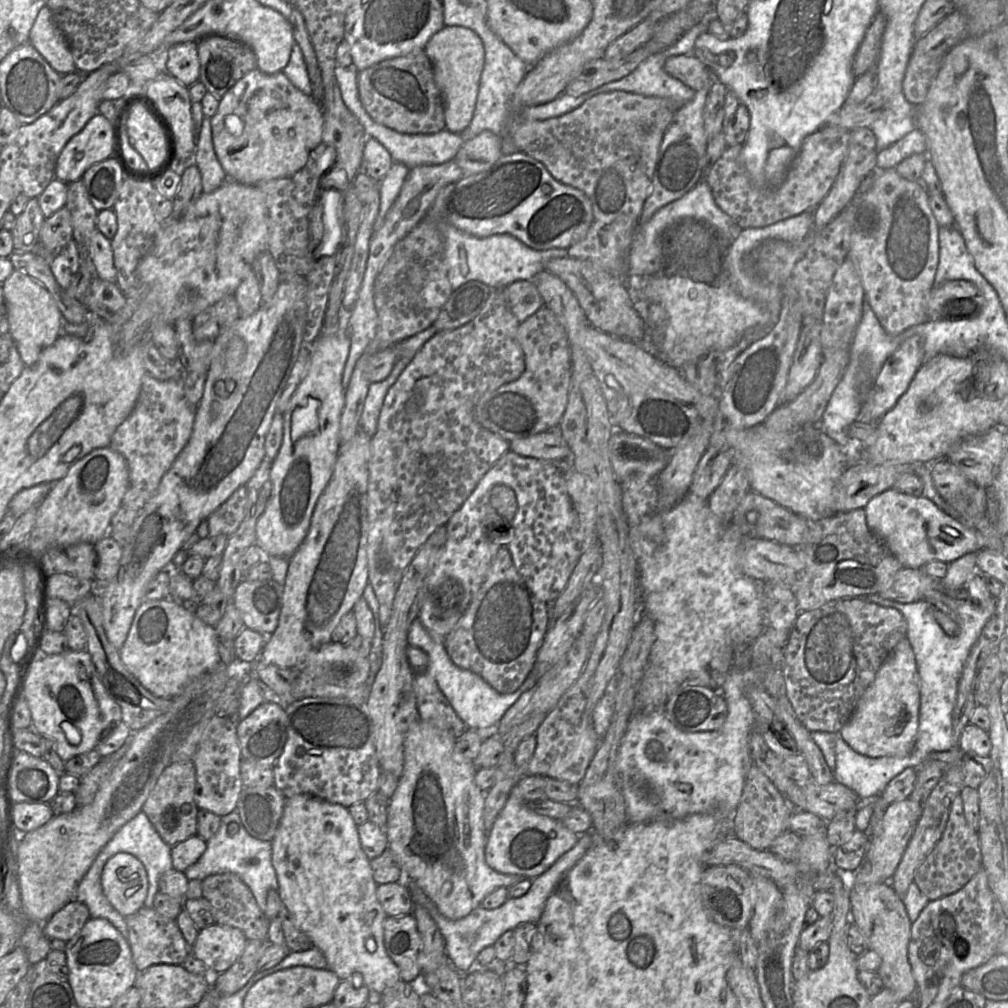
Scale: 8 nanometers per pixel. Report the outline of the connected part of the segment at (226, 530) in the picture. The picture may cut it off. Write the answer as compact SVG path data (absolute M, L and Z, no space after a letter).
M240 486L208 517L208 536L231 536L245 516L246 503L247 487Z

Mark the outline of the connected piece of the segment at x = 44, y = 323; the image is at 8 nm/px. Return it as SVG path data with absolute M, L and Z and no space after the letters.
M14 269L3 282L9 331L25 366L36 363L42 350L61 335L63 317L49 291L23 271Z

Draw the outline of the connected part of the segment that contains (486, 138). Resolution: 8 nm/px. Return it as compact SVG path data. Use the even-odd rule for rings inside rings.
M485 130L473 139L464 141L454 160L464 176L472 176L489 170L502 155L502 139Z

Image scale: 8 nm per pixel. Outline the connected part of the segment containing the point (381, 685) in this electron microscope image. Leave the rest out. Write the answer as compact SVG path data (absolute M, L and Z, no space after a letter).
M446 524L440 526L421 546L404 572L393 602L391 617L384 626L382 666L366 702L374 726L376 756L382 771L400 778L404 767L404 740L410 726L420 719L414 690L415 671L410 666L406 648L412 622L419 615L424 598L426 577L437 561L447 538Z

